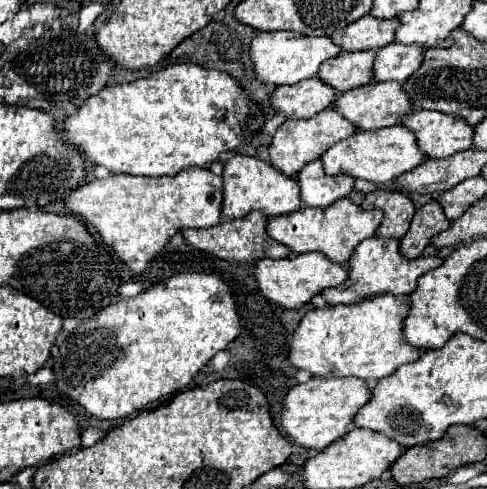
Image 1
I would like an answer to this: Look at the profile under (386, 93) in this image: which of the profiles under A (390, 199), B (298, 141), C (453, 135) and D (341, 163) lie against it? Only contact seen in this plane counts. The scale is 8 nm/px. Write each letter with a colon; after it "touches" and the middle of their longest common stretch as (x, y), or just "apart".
A: apart
B: touches (345, 118)
C: touches (404, 115)
D: touches (379, 127)

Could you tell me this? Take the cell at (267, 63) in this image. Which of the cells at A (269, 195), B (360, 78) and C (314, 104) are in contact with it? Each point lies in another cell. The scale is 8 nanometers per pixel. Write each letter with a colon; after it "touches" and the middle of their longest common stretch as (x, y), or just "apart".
A: apart
B: touches (325, 60)
C: touches (297, 82)

